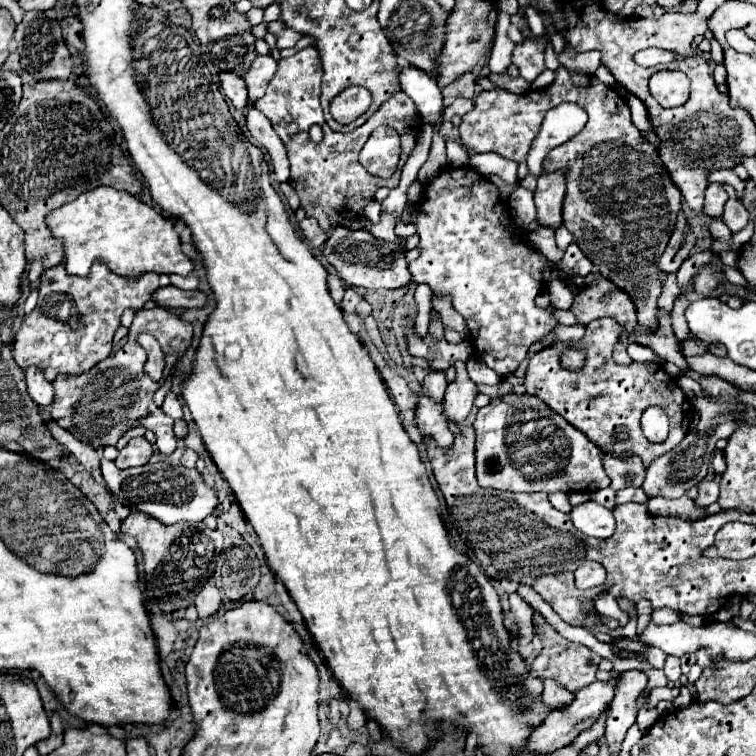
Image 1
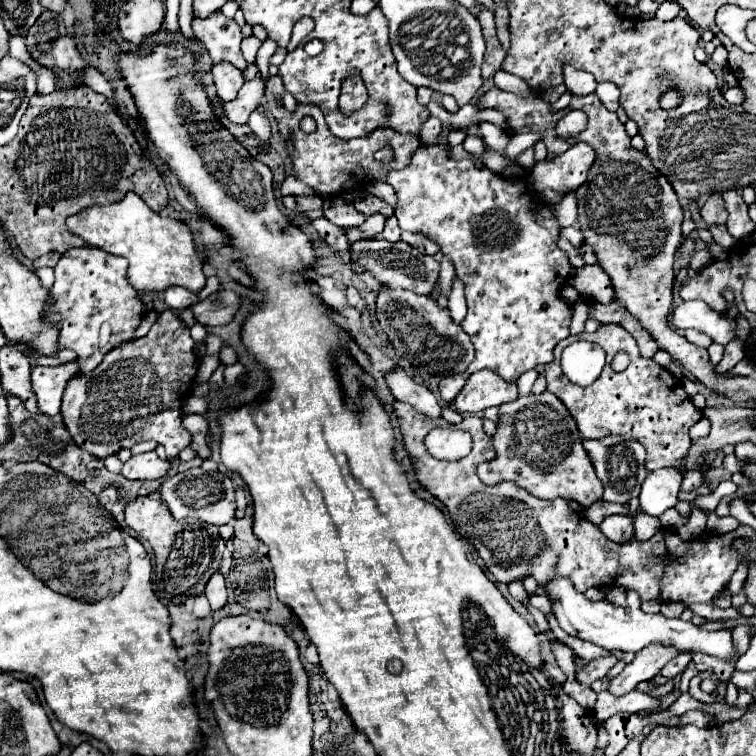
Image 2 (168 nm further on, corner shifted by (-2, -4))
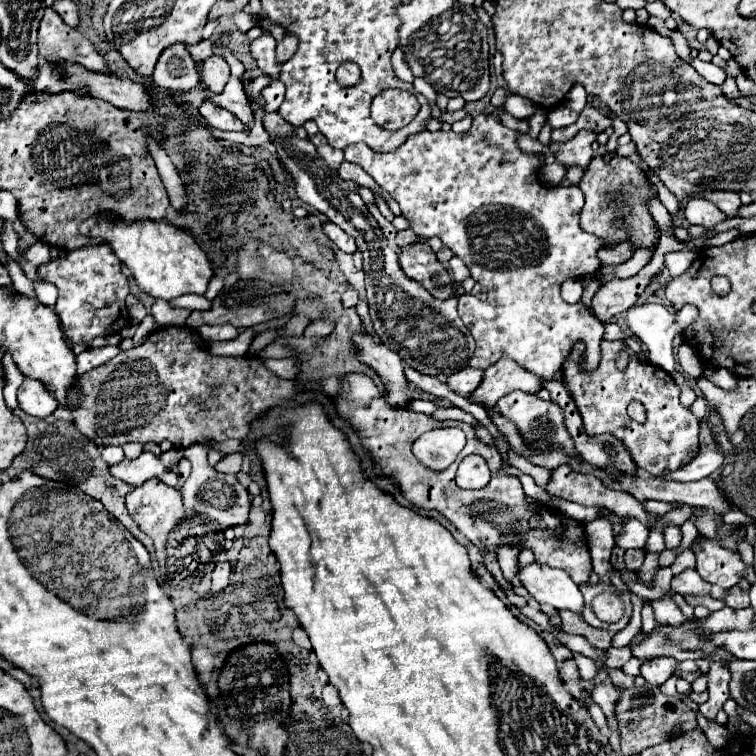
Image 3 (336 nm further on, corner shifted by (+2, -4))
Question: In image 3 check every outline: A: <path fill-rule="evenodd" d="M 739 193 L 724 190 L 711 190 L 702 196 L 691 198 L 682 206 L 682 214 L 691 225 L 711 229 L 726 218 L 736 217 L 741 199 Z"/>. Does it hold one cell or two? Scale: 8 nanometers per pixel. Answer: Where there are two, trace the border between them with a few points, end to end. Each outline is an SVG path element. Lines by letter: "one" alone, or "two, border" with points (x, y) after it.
A: two, border (701, 197), (708, 199), (728, 217)

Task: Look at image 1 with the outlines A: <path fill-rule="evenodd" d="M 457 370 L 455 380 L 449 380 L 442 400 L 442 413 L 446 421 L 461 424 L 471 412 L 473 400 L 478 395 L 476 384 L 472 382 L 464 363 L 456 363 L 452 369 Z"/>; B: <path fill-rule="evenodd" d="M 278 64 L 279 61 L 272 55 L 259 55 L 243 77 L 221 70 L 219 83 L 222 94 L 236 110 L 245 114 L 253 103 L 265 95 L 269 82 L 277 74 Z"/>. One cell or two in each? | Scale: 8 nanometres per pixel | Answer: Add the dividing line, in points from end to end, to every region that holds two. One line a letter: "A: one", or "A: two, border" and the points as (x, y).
A: one
B: two, border (242, 77), (247, 89), (250, 106)

